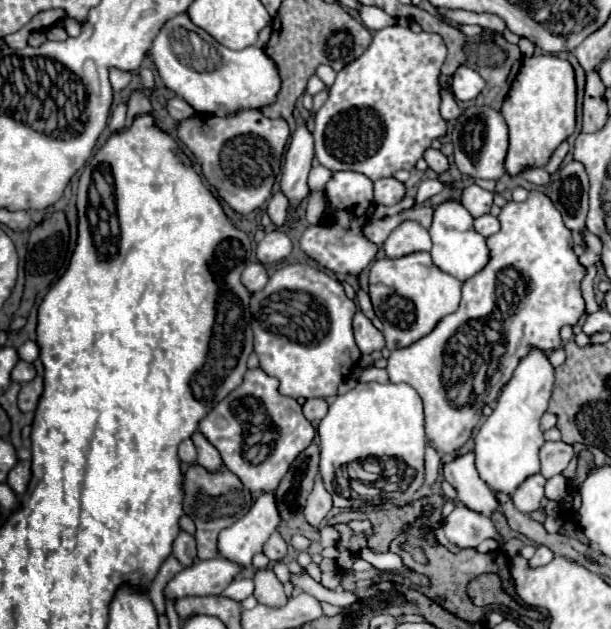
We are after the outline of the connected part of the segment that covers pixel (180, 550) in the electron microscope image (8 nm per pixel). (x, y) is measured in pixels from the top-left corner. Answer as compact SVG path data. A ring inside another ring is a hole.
M179 532L175 542L173 542L173 552L171 556L175 556L183 566L191 566L193 560L197 558L197 550L195 550L195 538L187 532Z

